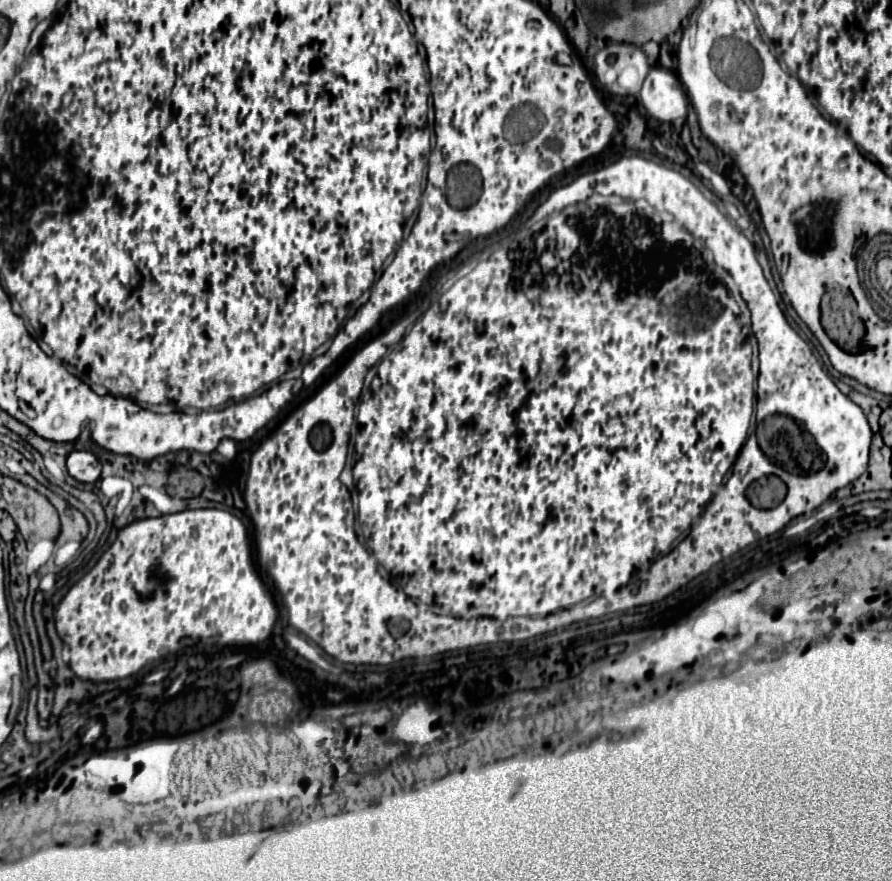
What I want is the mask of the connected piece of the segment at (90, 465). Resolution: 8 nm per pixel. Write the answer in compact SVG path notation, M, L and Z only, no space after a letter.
M72 451L68 455L68 473L82 483L94 483L98 481L102 473L102 465L98 457L90 451Z

